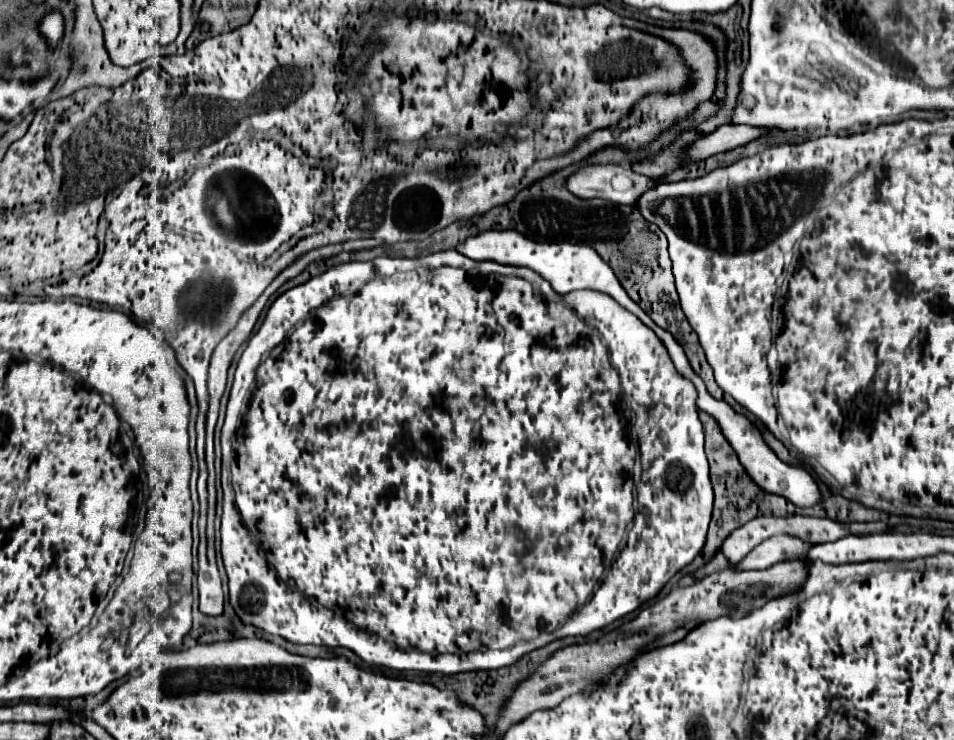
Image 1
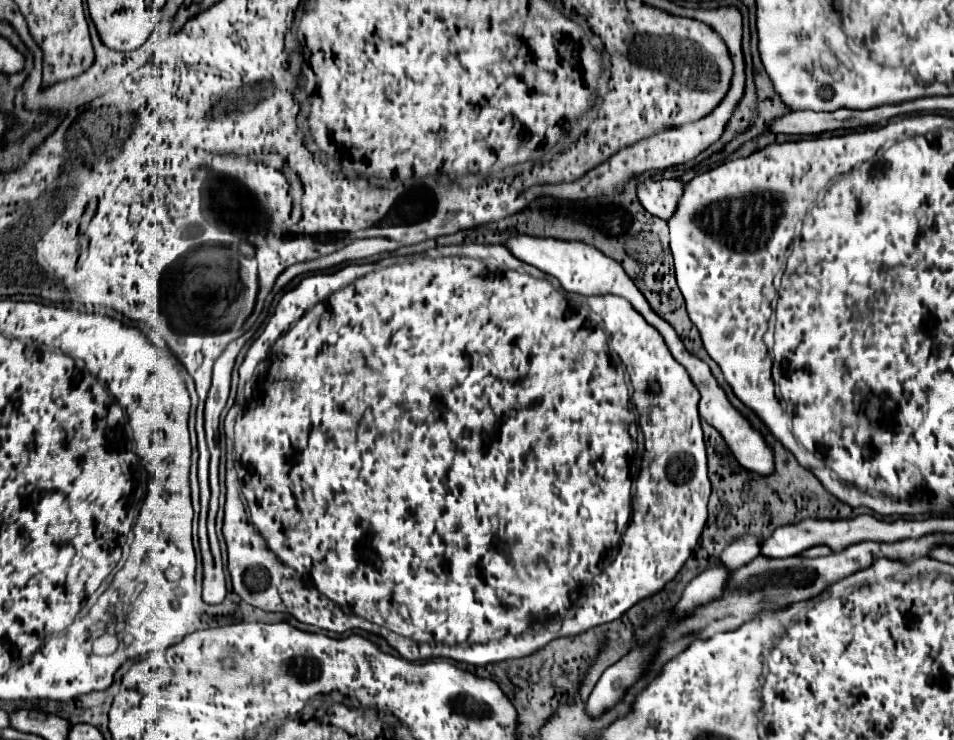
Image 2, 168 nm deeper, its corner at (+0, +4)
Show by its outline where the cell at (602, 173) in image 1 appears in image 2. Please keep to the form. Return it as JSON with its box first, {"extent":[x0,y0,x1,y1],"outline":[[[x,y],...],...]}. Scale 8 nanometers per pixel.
{"extent":[639,180,685,220],"outline":[[[645,180],[639,184],[639,202],[653,216],[669,220],[677,210],[677,200],[683,190],[685,184],[681,180]]]}

